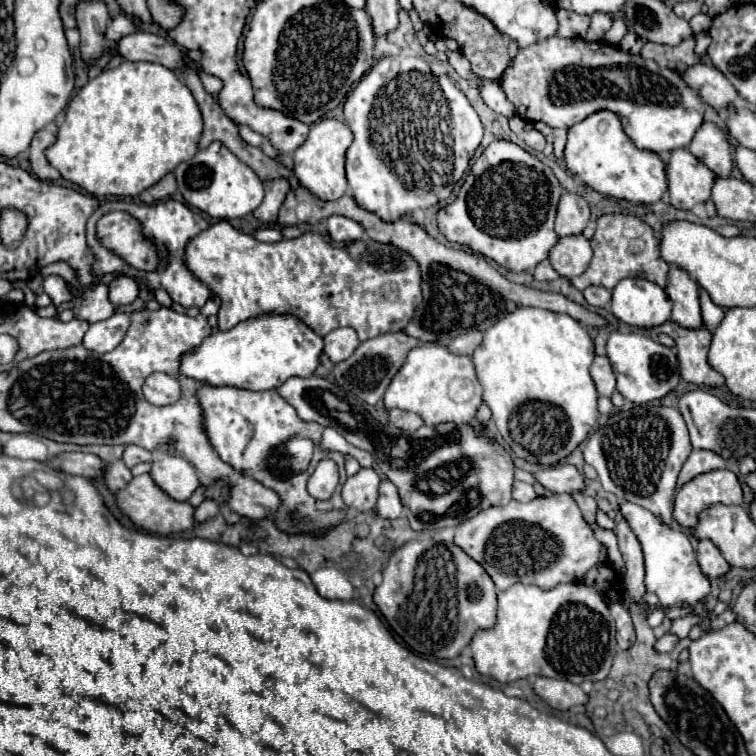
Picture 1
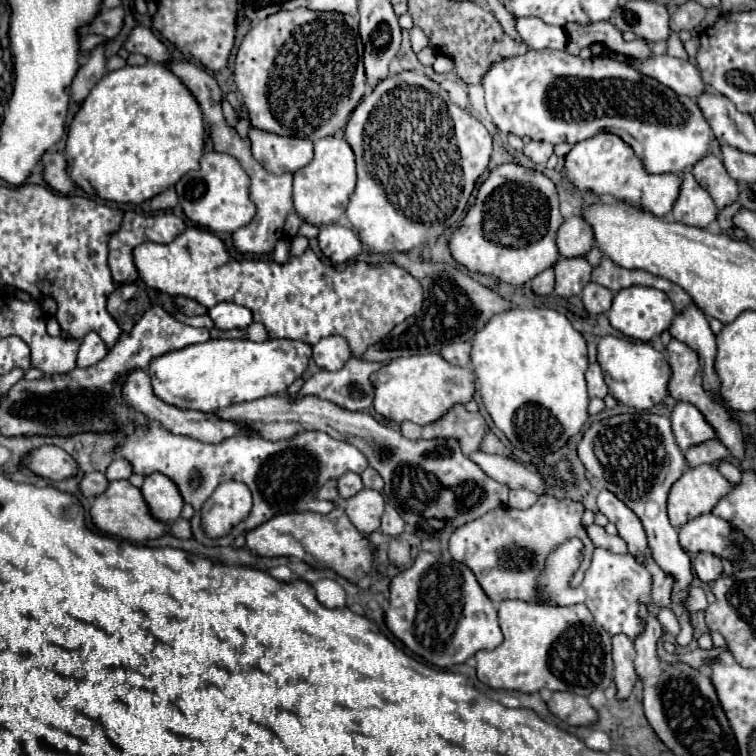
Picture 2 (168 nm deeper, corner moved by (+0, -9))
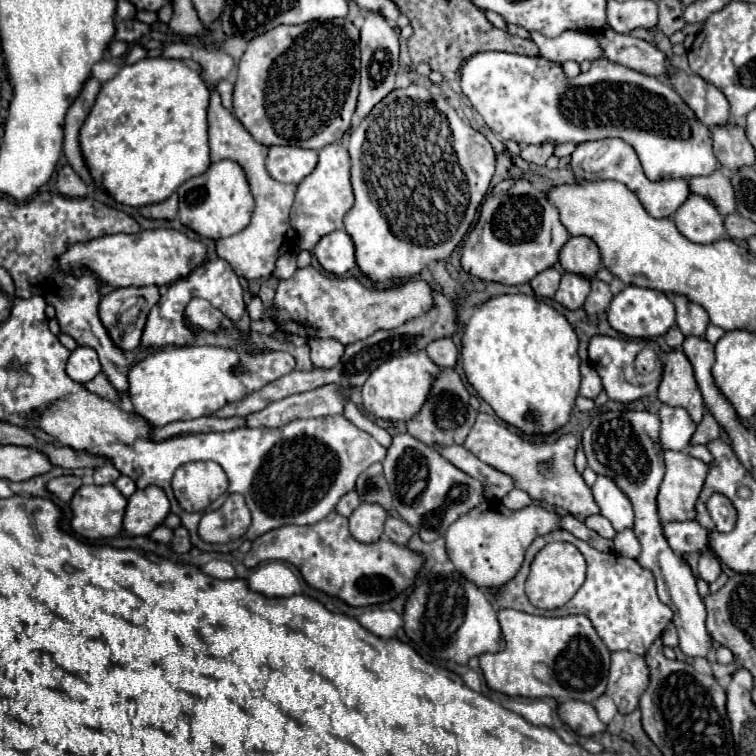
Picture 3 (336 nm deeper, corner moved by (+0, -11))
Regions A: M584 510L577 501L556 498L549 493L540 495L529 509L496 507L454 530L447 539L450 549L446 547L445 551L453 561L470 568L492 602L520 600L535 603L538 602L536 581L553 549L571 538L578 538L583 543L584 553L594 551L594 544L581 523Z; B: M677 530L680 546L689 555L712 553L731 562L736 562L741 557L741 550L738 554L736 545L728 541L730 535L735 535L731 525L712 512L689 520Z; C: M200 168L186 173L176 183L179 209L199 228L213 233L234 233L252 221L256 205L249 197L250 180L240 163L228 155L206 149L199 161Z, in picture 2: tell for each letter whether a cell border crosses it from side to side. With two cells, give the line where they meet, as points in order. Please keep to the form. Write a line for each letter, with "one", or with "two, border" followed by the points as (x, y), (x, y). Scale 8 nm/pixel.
A: one
B: one
C: one

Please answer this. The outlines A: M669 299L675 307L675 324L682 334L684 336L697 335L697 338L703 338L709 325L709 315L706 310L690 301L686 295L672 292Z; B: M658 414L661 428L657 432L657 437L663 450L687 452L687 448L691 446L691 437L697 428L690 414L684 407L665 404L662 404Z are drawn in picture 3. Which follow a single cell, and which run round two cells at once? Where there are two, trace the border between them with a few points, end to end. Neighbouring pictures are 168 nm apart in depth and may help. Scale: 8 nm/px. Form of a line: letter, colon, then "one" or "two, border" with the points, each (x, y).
A: one
B: one

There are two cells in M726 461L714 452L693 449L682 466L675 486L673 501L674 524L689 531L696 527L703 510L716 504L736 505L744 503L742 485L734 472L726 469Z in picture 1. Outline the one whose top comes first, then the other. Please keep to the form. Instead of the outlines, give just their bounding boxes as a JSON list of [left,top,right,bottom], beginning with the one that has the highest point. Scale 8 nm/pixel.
[[675,449,726,491],[673,469,744,531]]

